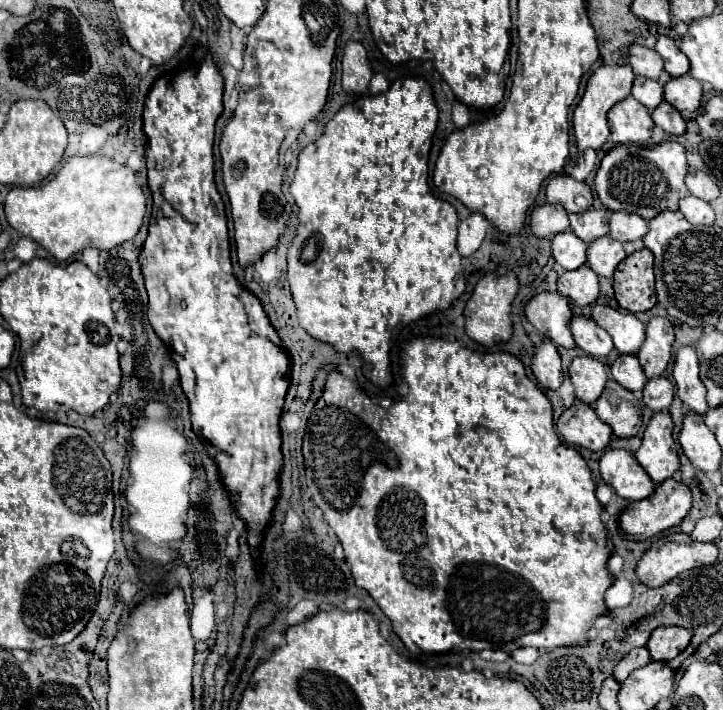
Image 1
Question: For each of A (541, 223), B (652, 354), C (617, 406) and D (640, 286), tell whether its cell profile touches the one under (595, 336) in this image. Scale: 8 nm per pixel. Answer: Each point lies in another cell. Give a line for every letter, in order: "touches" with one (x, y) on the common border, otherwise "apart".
A: apart
B: apart
C: apart
D: apart

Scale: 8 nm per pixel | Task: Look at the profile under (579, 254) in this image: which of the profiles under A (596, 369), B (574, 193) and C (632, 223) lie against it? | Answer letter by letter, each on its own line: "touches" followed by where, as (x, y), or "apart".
A: apart
B: apart
C: apart

